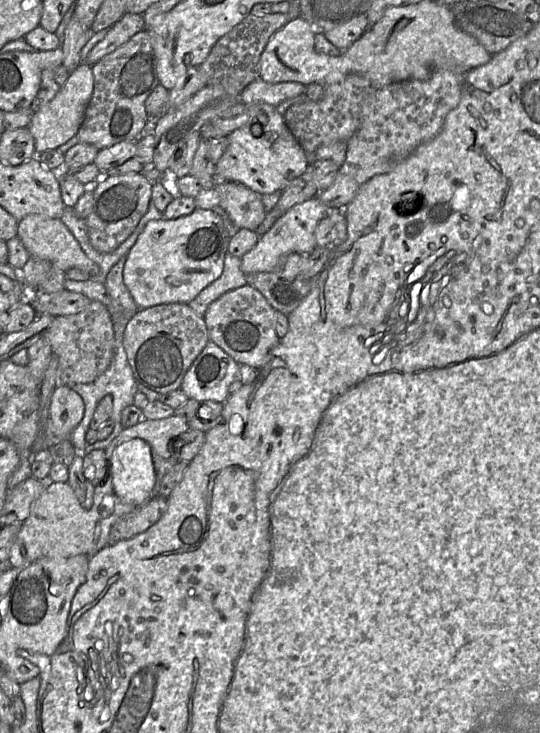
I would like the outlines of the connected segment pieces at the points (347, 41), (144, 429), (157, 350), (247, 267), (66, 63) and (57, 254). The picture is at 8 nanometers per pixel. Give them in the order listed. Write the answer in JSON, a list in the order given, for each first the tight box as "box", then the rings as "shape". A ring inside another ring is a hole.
[{"box":[324,14,369,51],"shape":[[[367,14],[343,15],[336,19],[337,24],[324,32],[327,40],[341,51],[349,48],[369,28]]]},{"box":[111,415,189,462],"shape":[[[172,415],[158,420],[144,419],[132,427],[124,428],[113,440],[116,445],[111,451],[111,456],[122,443],[140,438],[163,460],[169,462],[171,455],[174,457],[171,442],[189,429],[188,421],[181,416]]]},{"box":[123,303,210,394],"shape":[[[169,303],[140,309],[127,323],[123,347],[137,386],[141,385],[165,394],[181,388],[185,373],[210,341],[204,317],[196,314],[186,303]]]},{"box":[241,196,344,275],"shape":[[[317,196],[310,198],[302,203],[292,206],[289,210],[283,213],[272,225],[272,227],[263,235],[259,237],[256,245],[241,257],[241,269],[247,275],[252,275],[258,272],[271,272],[274,271],[282,257],[291,253],[298,252],[301,254],[309,254],[317,245],[315,239],[315,230],[321,219],[329,216],[330,210],[344,209],[344,208],[332,208],[323,204]]]},{"box":[62,10,91,73],"shape":[[[74,10],[62,39],[62,65],[71,73],[81,63],[81,50],[88,41],[91,31],[75,17]]]},{"box":[17,214,100,277],"shape":[[[30,214],[18,221],[17,237],[30,256],[45,260],[64,272],[77,268],[87,272],[91,277],[100,277],[99,266],[89,259],[81,249],[73,234],[60,220],[43,215]]]}]

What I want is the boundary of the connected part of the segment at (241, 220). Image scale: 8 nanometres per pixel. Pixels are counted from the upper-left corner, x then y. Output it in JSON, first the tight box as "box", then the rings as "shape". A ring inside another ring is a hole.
{"box":[214,179,267,231],"shape":[[[218,179],[214,188],[220,194],[219,205],[227,212],[231,221],[240,229],[256,231],[267,213],[262,195],[243,184]]]}

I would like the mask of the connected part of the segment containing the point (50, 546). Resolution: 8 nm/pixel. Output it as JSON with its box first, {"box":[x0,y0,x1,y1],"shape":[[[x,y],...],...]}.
{"box":[8,470,137,568],"shape":[[[110,470],[106,478],[95,486],[93,506],[88,510],[80,505],[68,482],[48,481],[44,491],[32,504],[30,515],[21,524],[8,560],[13,567],[20,568],[47,557],[92,556],[108,545],[113,525],[137,508],[136,504],[126,503],[118,497],[111,483]]]}

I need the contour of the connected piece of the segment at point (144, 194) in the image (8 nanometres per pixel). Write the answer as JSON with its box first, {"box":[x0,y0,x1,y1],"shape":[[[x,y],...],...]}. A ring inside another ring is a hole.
{"box":[85,173,152,252],"shape":[[[131,173],[122,176],[103,176],[92,186],[94,203],[85,221],[90,244],[96,251],[114,252],[133,233],[148,211],[152,184],[143,173]]]}

